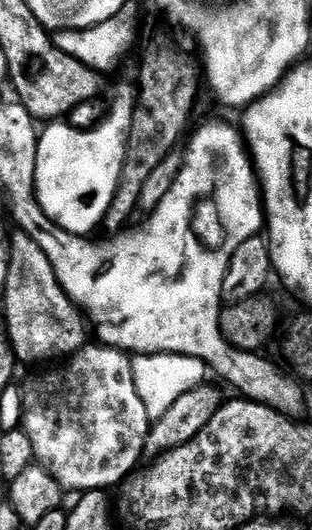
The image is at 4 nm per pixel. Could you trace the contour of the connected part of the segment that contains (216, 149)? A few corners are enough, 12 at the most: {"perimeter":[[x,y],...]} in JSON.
{"perimeter":[[200,126],[171,190],[107,241],[18,201],[105,344],[221,333],[264,229],[243,134]]}

